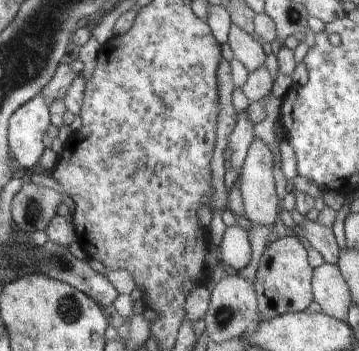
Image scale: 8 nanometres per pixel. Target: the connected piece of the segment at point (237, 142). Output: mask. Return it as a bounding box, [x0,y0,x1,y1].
[227,111,254,171]

